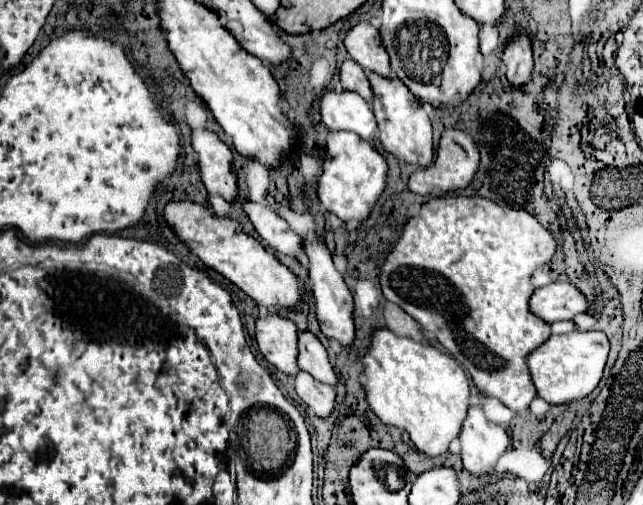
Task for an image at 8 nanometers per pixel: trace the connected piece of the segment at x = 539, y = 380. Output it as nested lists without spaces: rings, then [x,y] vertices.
[[[575,330],[561,336],[553,334],[543,346],[533,350],[527,358],[537,394],[551,404],[567,404],[571,400],[585,398],[597,388],[603,376],[607,354],[609,354],[609,340],[603,332]]]

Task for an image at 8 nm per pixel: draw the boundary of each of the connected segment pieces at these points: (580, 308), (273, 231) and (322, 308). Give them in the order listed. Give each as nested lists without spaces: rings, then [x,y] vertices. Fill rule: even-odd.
[[[551,282],[549,286],[537,288],[531,296],[531,312],[549,324],[573,320],[587,310],[587,298],[569,282]]]
[[[247,202],[245,212],[249,214],[249,220],[253,222],[257,234],[275,250],[291,258],[299,258],[303,254],[303,240],[297,236],[289,224],[277,216],[273,210],[263,208],[257,202]]]
[[[317,240],[315,244],[305,242],[305,252],[309,256],[309,278],[313,280],[313,296],[315,296],[315,308],[317,308],[317,320],[321,326],[321,332],[327,338],[337,340],[341,346],[353,346],[355,340],[355,324],[353,324],[353,296],[343,280],[343,276],[335,270],[329,250],[325,248],[323,240]]]

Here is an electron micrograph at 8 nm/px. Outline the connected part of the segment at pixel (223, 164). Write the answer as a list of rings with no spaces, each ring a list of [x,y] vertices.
[[[193,130],[193,150],[197,152],[207,192],[233,204],[237,198],[237,176],[233,174],[233,154],[229,146],[211,130]]]

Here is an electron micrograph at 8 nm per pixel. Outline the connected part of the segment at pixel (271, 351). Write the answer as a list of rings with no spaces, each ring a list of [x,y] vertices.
[[[279,314],[257,320],[257,344],[265,360],[287,376],[295,376],[301,370],[297,364],[297,328],[291,320]]]

